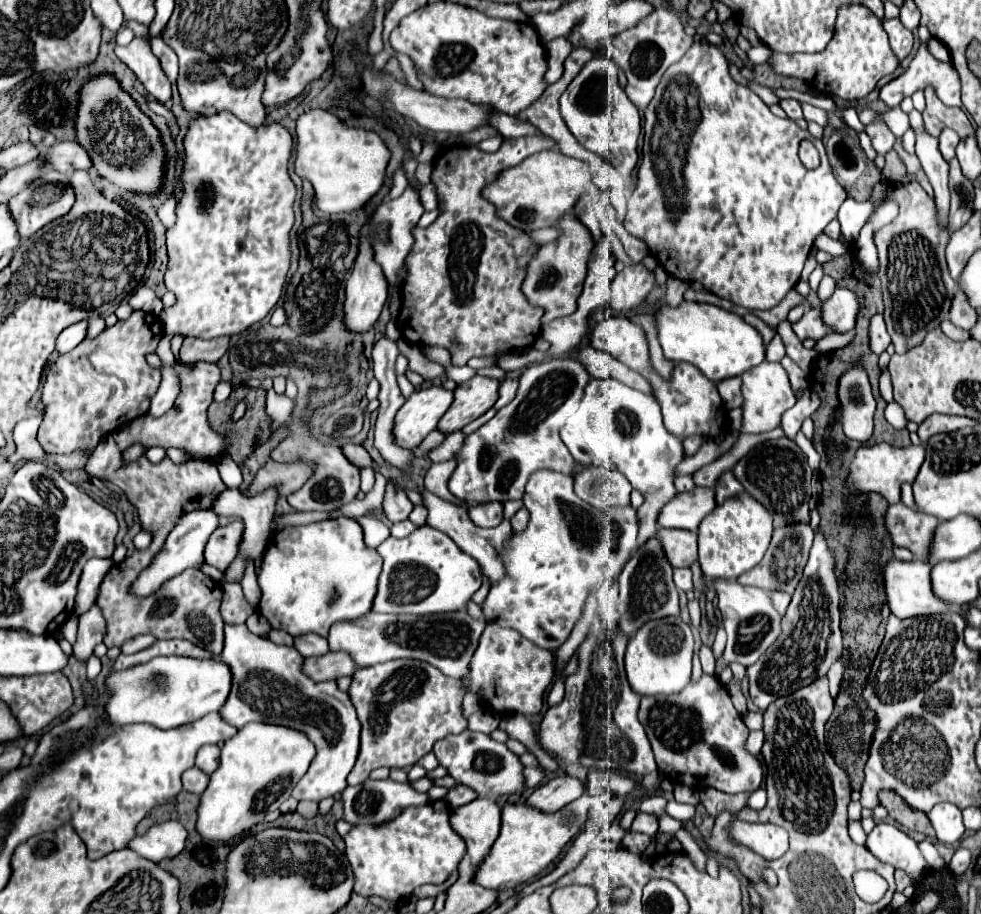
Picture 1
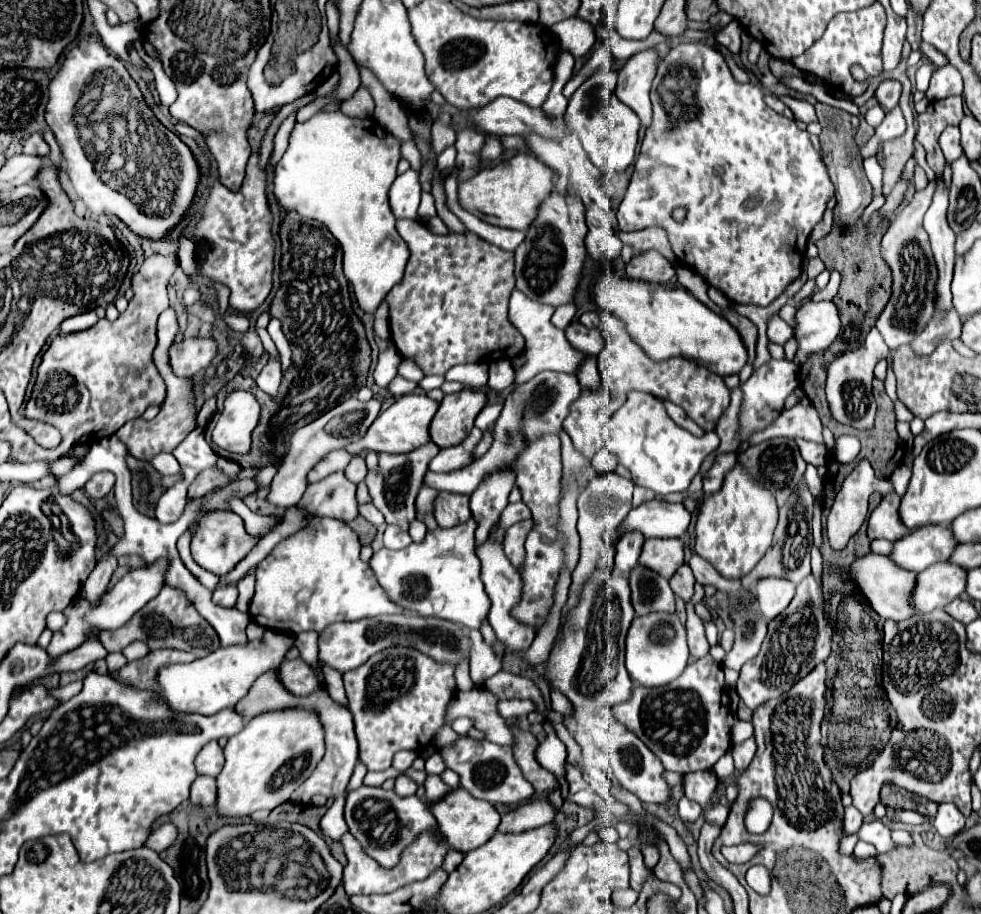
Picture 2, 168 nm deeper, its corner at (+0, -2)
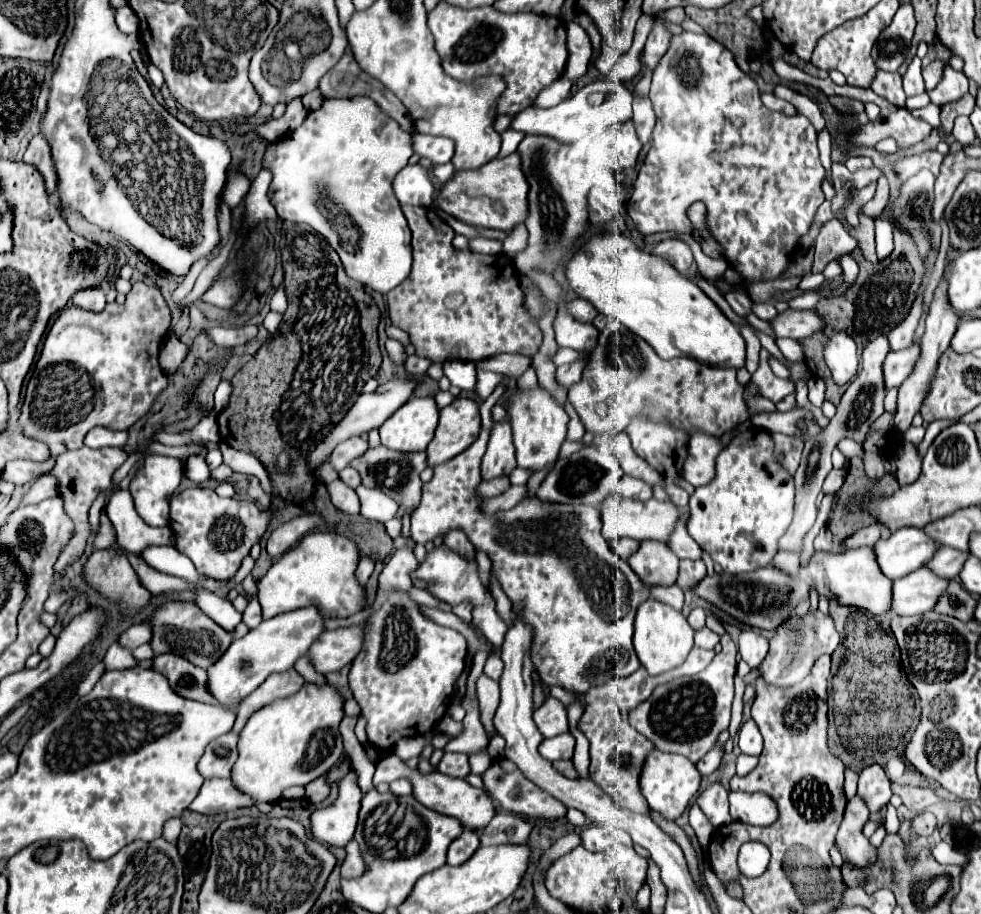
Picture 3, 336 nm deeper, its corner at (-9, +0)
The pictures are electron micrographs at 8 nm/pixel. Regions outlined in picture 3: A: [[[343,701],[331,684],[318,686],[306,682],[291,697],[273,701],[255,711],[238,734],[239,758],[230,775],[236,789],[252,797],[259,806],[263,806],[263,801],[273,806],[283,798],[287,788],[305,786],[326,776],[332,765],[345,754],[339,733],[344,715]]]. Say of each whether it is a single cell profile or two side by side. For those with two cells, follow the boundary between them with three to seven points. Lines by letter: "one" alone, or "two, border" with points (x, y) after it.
A: one

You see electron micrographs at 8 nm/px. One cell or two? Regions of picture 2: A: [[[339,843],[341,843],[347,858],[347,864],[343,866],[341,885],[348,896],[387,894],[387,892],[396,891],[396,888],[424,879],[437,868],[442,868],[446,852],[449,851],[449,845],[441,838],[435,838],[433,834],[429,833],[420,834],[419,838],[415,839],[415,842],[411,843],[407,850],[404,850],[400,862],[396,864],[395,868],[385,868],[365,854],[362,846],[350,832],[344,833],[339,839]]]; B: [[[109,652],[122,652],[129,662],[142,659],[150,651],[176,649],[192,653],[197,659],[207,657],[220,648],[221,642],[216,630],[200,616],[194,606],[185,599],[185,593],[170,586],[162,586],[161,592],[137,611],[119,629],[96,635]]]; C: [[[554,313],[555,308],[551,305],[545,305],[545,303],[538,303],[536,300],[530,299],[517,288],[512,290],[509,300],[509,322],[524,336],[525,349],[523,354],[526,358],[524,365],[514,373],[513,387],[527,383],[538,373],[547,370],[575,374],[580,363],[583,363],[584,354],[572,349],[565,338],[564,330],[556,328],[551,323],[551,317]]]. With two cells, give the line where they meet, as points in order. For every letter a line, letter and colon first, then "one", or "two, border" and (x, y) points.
A: one
B: two, border (150, 650), (143, 642), (133, 641), (122, 651)
C: one

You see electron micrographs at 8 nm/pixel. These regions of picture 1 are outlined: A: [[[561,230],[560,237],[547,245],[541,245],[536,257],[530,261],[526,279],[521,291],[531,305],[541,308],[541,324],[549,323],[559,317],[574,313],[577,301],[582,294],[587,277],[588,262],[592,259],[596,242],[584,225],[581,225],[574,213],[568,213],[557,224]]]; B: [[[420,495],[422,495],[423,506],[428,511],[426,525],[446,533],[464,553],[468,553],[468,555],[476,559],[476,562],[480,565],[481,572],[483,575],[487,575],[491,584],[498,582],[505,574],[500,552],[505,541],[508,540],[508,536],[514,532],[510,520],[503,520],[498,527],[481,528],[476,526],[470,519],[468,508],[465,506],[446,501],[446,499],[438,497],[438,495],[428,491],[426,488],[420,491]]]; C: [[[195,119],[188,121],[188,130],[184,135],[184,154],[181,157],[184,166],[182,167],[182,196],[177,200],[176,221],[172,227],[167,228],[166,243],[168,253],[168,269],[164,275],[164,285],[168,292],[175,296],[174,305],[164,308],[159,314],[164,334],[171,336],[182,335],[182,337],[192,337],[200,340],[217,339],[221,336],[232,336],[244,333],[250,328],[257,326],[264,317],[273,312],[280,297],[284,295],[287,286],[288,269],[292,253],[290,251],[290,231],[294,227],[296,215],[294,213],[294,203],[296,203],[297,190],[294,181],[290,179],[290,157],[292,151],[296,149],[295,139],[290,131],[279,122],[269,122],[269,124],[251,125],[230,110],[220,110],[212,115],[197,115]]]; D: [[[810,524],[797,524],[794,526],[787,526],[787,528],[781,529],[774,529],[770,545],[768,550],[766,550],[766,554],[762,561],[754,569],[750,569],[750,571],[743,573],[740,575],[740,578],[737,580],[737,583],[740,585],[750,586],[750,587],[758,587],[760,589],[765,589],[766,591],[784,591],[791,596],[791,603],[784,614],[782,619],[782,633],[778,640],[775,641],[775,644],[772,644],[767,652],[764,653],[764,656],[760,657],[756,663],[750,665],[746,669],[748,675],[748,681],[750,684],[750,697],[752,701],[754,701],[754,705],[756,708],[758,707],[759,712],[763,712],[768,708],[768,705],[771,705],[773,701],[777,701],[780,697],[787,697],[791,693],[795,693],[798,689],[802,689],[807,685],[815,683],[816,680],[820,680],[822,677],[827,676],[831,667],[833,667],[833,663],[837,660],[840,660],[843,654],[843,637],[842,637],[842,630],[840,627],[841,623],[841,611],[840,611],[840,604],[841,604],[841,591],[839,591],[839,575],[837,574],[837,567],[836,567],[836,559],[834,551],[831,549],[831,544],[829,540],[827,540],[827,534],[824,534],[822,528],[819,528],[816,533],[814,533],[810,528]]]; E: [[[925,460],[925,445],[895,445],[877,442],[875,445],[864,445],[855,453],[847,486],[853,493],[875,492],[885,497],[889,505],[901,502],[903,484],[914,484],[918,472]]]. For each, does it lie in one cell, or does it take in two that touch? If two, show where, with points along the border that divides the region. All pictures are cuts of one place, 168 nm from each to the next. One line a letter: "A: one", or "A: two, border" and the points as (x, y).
A: one
B: one
C: one
D: two, border (815, 533), (808, 551), (807, 561), (791, 596)
E: one

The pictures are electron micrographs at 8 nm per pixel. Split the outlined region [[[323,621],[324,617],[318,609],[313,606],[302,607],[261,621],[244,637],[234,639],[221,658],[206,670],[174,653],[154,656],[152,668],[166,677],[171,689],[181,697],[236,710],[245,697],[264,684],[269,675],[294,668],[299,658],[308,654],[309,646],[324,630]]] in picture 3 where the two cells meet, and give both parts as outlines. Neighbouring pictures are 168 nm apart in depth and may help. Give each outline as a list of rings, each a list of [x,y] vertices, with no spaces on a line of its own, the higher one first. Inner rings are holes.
[[[313,606],[302,607],[290,613],[282,613],[261,621],[260,625],[240,639],[234,639],[227,651],[206,669],[207,689],[223,707],[238,709],[241,701],[253,693],[273,673],[282,673],[294,668],[309,646],[321,636],[324,617]]]
[[[165,653],[154,656],[152,668],[166,677],[171,689],[181,697],[207,704],[218,704],[207,689],[206,670],[191,661],[174,653]]]

